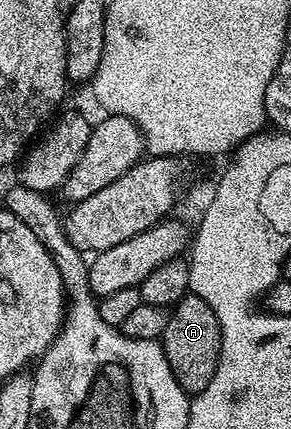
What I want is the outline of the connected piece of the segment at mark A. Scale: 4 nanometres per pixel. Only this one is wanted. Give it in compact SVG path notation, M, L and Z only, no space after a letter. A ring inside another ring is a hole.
M188 295L175 304L161 344L177 383L181 383L188 395L200 393L209 387L209 379L213 379L213 371L217 371L217 361L223 356L223 332L213 307L209 307L205 299Z

